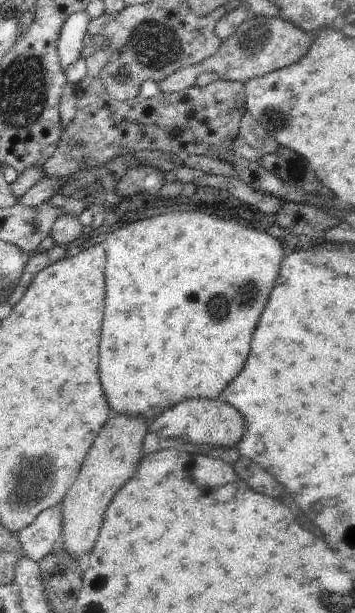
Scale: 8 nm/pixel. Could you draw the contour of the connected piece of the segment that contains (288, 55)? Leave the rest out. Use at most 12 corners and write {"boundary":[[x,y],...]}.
{"boundary":[[254,16],[216,56],[162,80],[162,92],[201,74],[247,84],[305,58],[315,32]]}

